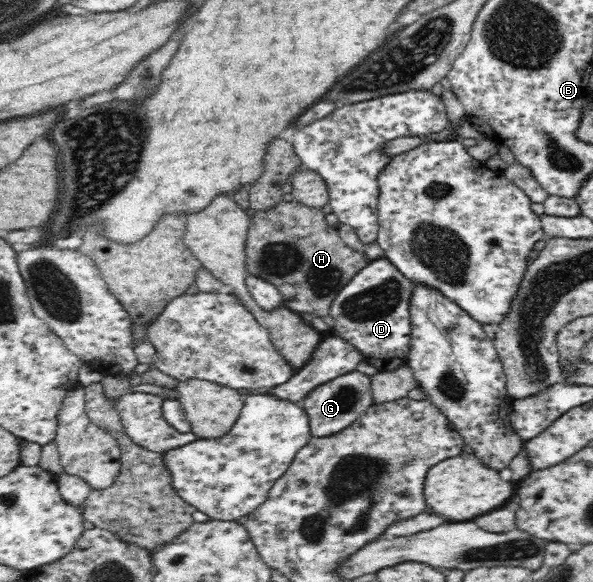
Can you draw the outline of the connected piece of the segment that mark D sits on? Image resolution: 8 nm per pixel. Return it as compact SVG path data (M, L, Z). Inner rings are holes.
M387 257L367 263L344 286L330 306L330 320L347 316L358 322L357 328L341 328L333 334L345 338L358 347L363 360L381 372L395 370L406 364L411 338L410 307L411 280Z

